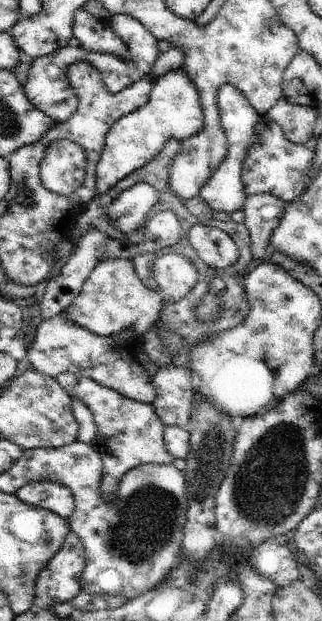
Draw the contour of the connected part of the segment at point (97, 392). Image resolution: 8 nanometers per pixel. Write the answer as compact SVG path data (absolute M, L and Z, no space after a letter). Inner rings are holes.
M61 373L55 377L55 381L70 394L83 401L96 421L98 430L98 453L103 465L103 481L101 491L104 491L103 499L113 503L117 499L113 494L106 494L106 491L115 491L123 475L135 467L149 465L173 464L174 457L165 449L163 433L165 425L156 415L155 407L152 404L142 403L124 396L117 391L103 387L93 379L79 376L78 374Z

